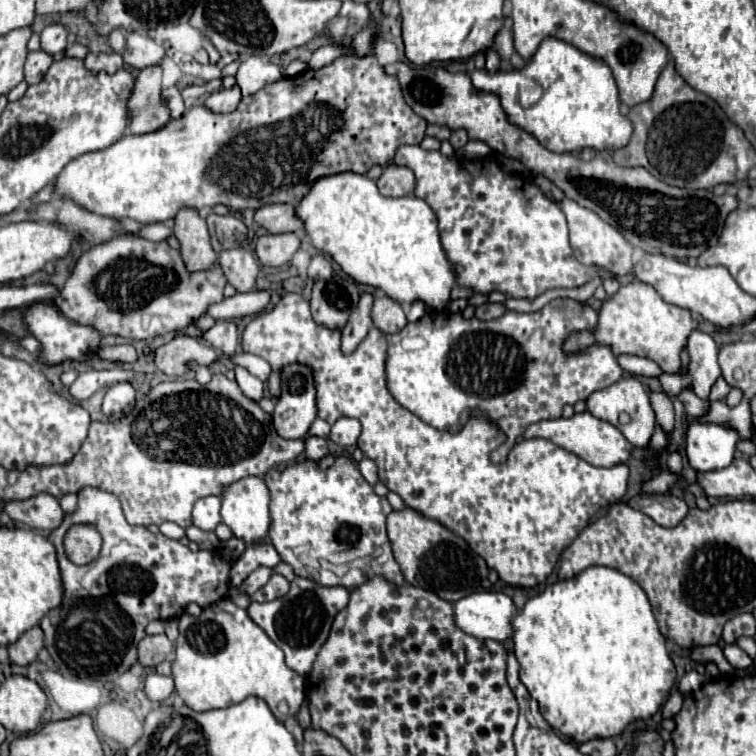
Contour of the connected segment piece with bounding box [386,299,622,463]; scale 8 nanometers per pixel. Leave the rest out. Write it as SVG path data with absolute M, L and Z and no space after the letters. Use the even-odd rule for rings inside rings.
M554 299L550 301L548 305L544 305L540 311L534 311L534 313L518 313L518 311L506 311L502 317L498 319L492 319L492 321L480 321L476 317L472 319L464 319L460 313L444 313L444 311L430 311L426 313L422 319L414 321L414 323L408 323L402 331L398 333L392 333L392 335L386 335L386 341L388 341L388 357L386 357L386 379L388 379L388 389L392 393L392 397L406 409L410 409L414 415L418 415L422 421L426 421L428 425L436 427L436 429L442 429L442 431L448 431L452 427L456 427L460 423L460 415L462 411L468 409L468 413L480 413L480 415L488 415L492 417L492 421L506 433L506 443L500 445L498 451L494 451L490 455L490 459L494 463L504 463L510 449L514 447L516 439L522 437L522 433L526 431L526 427L530 423L536 423L536 421L542 421L542 419L556 419L556 417L562 417L562 407L564 405L574 405L576 401L584 401L592 391L598 391L598 389L604 389L612 383L616 383L620 377L622 377L622 367L616 363L616 357L612 353L612 349L608 345L592 345L588 349L582 349L582 351L574 351L574 353L568 353L564 351L564 343L566 339L572 335L572 333L580 333L580 331L596 331L598 327L598 313L586 305L586 303L578 303L574 299Z

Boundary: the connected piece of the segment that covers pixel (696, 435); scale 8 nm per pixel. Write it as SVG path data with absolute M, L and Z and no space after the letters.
M690 423L686 437L686 455L696 471L724 469L732 463L736 443L744 437L726 425Z

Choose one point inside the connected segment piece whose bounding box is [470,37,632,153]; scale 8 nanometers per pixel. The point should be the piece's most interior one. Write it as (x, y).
(568, 100)

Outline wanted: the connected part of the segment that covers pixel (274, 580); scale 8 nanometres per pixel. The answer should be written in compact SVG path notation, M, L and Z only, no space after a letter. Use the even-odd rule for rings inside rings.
M272 575L270 577L270 581L260 589L260 591L256 591L250 599L252 601L274 601L274 599L280 599L280 597L284 597L286 593L288 593L288 589L290 589L290 583L286 581L286 577L282 577L282 575Z

